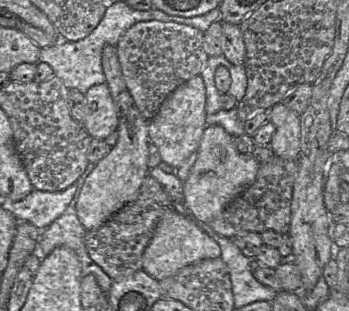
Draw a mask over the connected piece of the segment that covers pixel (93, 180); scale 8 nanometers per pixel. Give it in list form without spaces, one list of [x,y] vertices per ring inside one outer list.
[[[106,45],[102,50],[102,68],[118,117],[118,140],[110,152],[97,162],[85,179],[76,203],[80,223],[87,231],[105,224],[116,212],[138,196],[139,188],[149,173],[148,122],[137,109],[122,75],[116,47]]]

